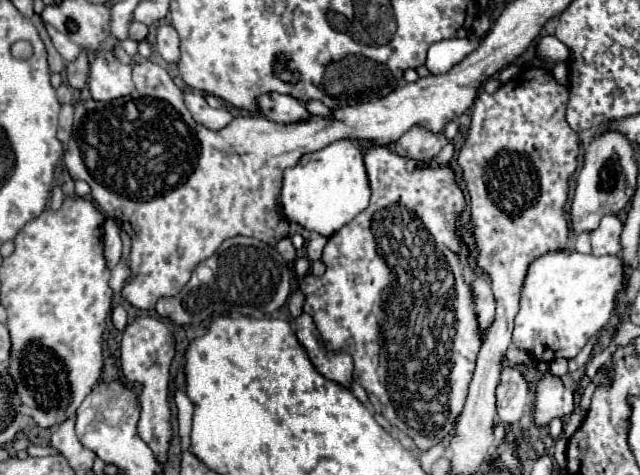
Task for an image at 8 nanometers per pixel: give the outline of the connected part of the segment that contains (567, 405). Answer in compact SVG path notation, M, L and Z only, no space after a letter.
M544 375L538 381L534 401L534 421L544 427L554 417L568 417L574 411L574 393L554 375Z

